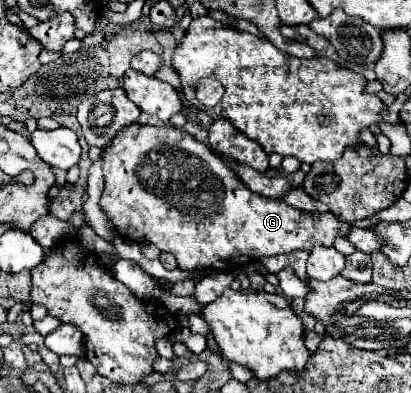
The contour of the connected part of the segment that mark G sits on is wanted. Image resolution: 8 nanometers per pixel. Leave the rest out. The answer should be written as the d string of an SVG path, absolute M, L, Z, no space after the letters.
M130 124L116 134L100 156L106 182L100 206L114 222L116 232L128 240L152 242L162 252L174 254L182 270L226 270L226 262L230 266L244 266L264 256L288 254L294 250L310 252L314 244L332 246L334 236L346 236L346 232L352 230L350 224L338 220L338 216L330 212L308 214L282 200L264 200L264 196L256 196L220 156L180 128Z

